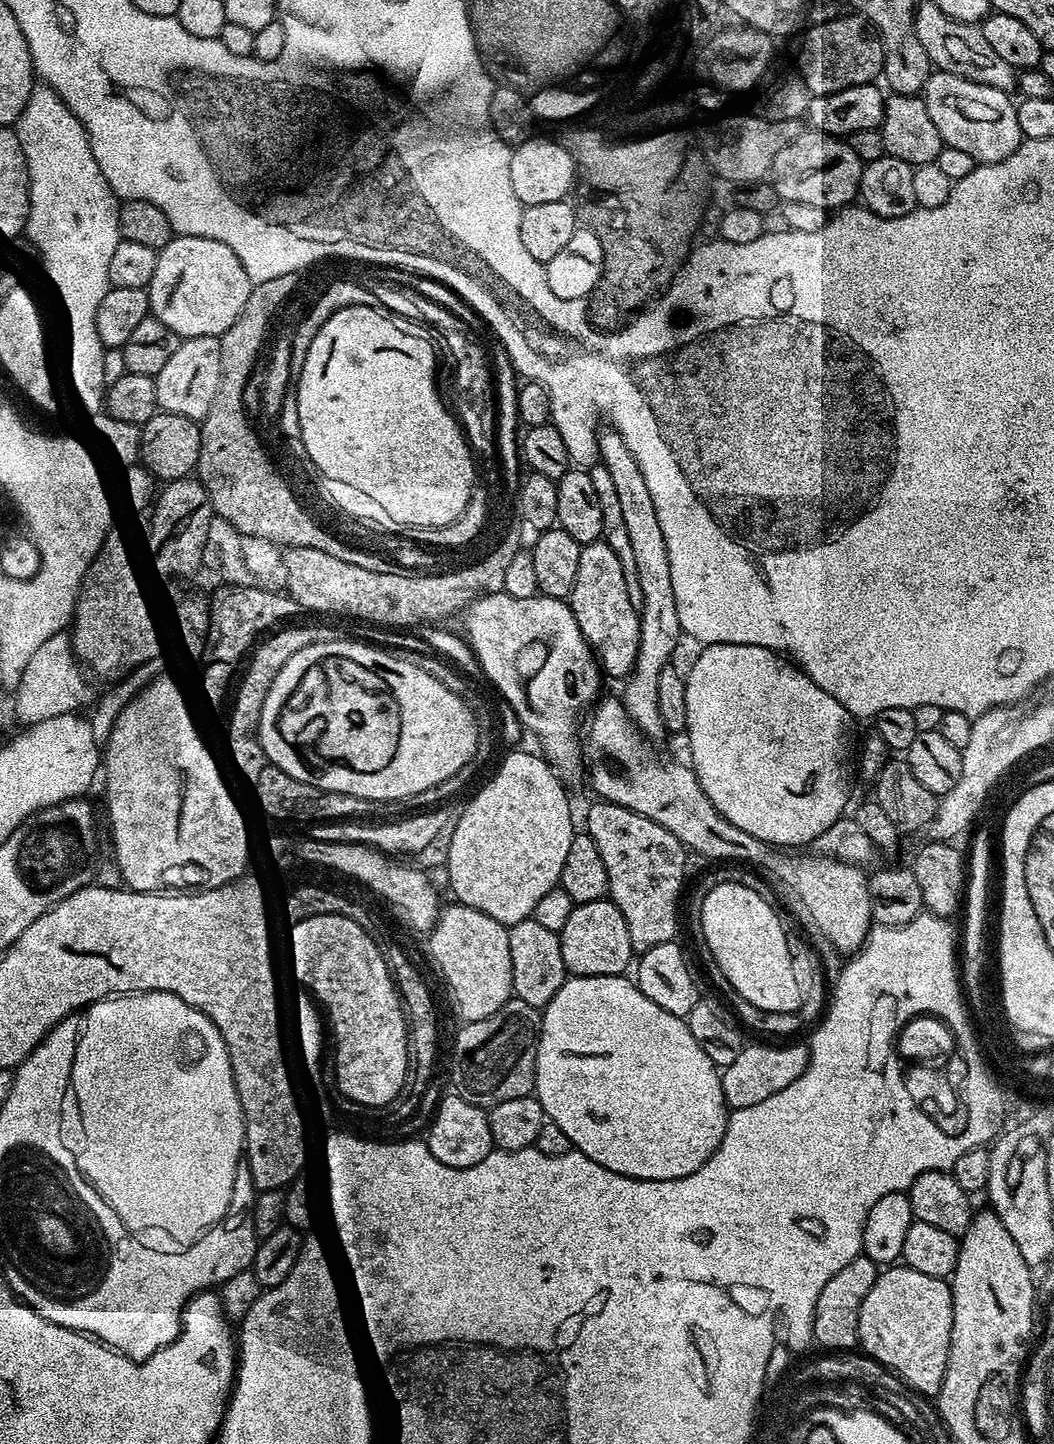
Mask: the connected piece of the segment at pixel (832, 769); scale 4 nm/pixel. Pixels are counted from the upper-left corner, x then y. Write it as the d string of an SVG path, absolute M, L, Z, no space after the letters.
M710 644L699 649L696 661L692 669L686 672L686 720L688 722L686 737L688 736L688 748L692 751L690 767L696 771L698 782L710 798L710 802L719 812L738 830L750 834L756 840L764 844L781 846L780 844L808 844L811 845L834 822L845 815L844 807L848 804L848 791L852 788L852 772L854 776L854 760L848 757L848 731L854 724L854 717L826 690L822 690L813 682L802 669L791 659L785 658L781 653L771 652L769 648L762 646L750 646L749 644Z

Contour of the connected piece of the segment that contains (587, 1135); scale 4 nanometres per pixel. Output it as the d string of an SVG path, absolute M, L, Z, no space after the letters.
M572 976L564 981L558 994L554 994L554 998L543 1009L542 1079L538 1084L538 1092L545 1109L555 1127L562 1128L573 1137L573 1143L579 1151L590 1159L597 1160L602 1167L610 1168L623 1176L633 1176L636 1180L686 1178L699 1170L716 1153L716 1147L722 1142L724 1132L728 1129L730 1115L730 1109L724 1103L720 1077L721 1073L688 1029L687 1023L646 998L646 994L642 994L633 981L624 976Z

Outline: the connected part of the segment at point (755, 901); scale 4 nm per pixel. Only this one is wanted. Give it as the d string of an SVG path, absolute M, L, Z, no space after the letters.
M726 881L724 884L713 883L700 904L700 932L708 943L708 952L714 963L720 967L722 975L728 979L733 993L746 998L758 1006L758 1010L767 1012L799 1013L804 999L802 990L798 990L798 982L794 982L794 970L790 966L790 950L786 946L785 921L780 921L778 913L772 909L765 893L756 893L748 886Z

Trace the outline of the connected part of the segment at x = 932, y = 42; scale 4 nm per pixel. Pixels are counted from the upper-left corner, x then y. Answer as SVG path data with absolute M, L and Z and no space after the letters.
M930 2L917 3L912 22L918 42L922 50L926 50L933 69L958 74L958 78L966 78L982 86L992 86L994 90L1009 94L1017 91L1017 73L1008 62L1002 62L1002 58L998 58L998 54L986 43L986 38L982 38L977 25L958 22L942 14L942 10L938 10L938 6Z

